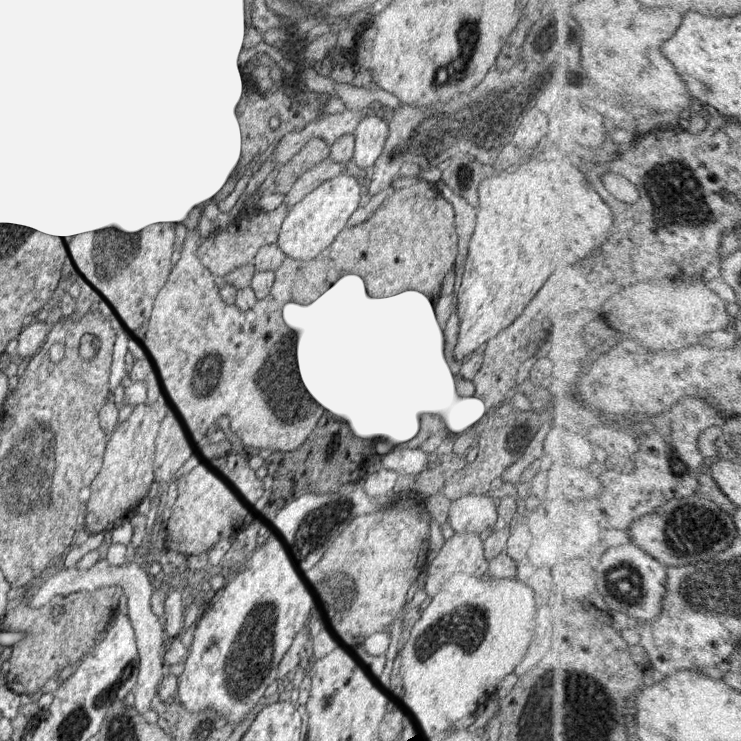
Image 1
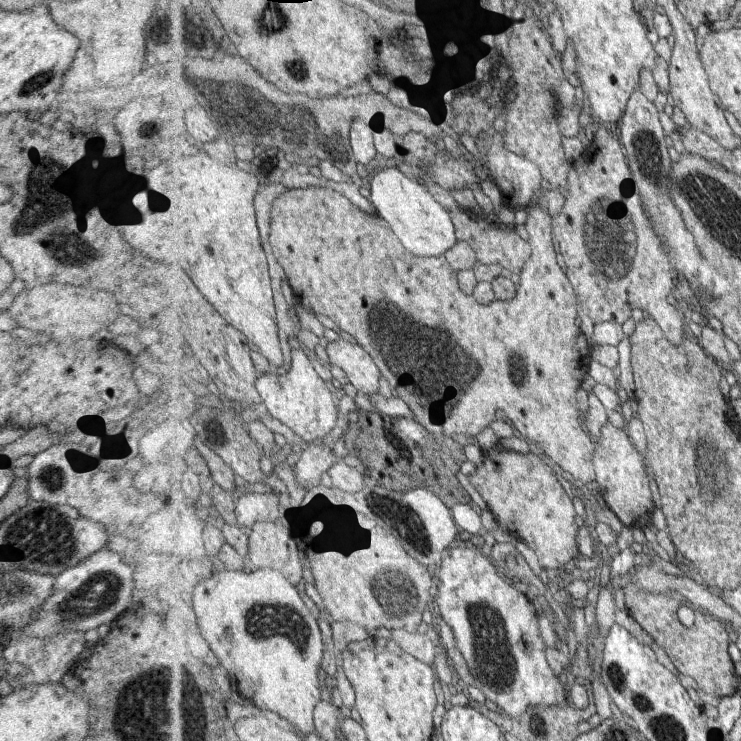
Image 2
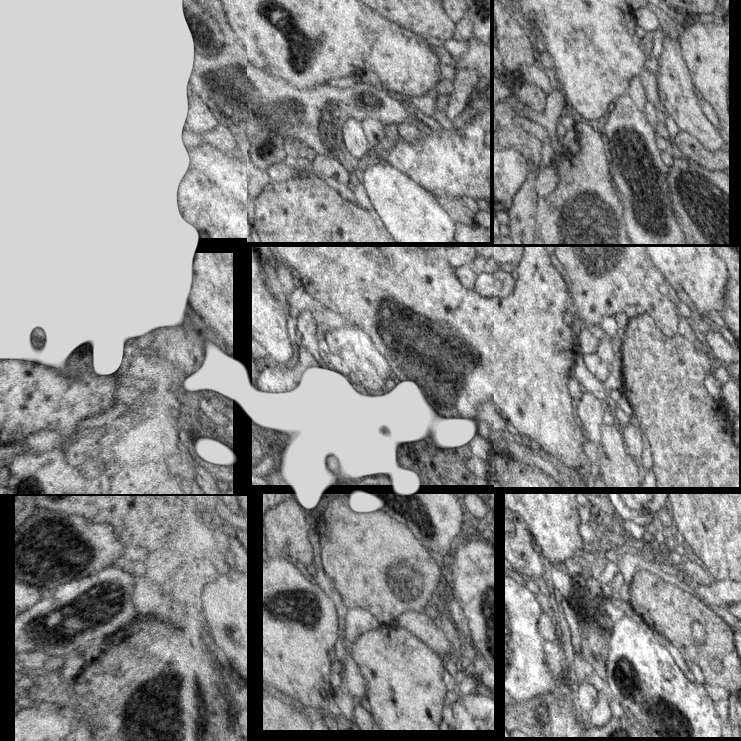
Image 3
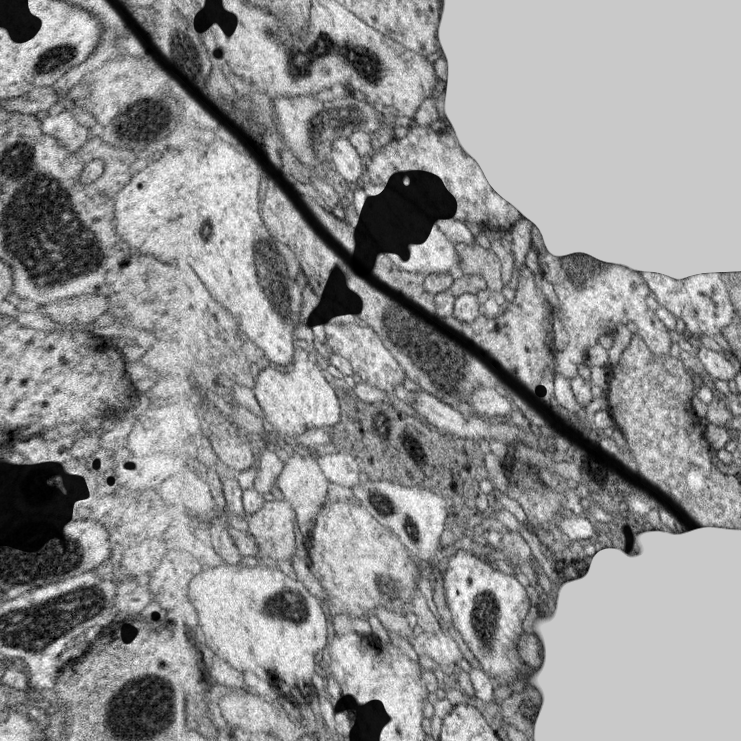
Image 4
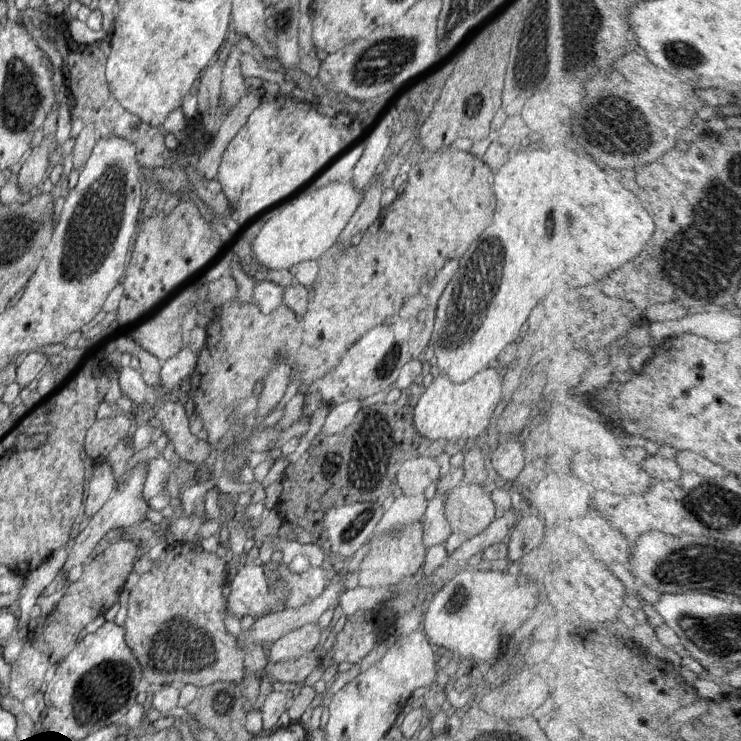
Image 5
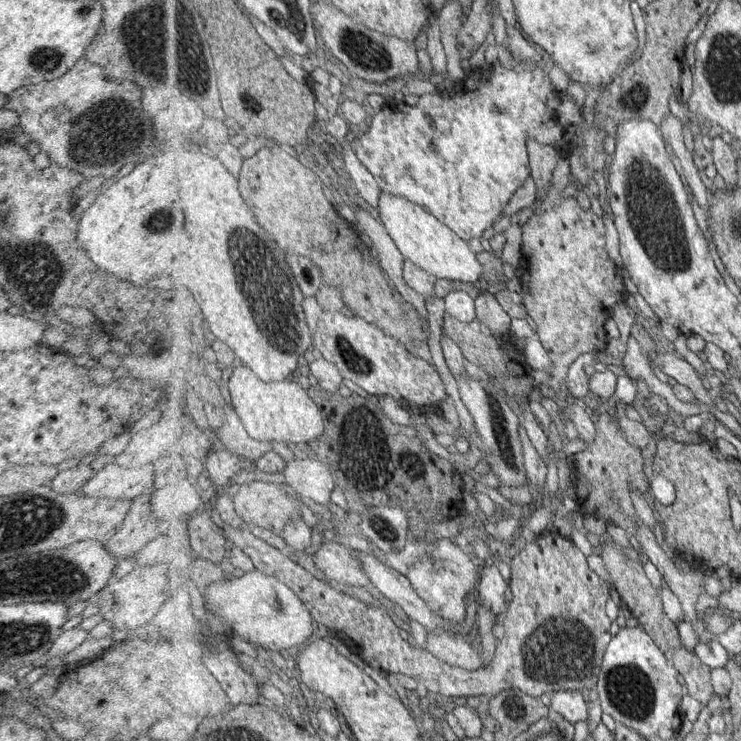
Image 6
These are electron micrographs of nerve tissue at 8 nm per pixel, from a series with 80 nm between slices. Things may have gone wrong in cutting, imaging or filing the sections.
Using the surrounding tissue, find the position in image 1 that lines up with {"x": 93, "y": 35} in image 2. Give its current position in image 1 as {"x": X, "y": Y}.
{"x": 643, "y": 37}

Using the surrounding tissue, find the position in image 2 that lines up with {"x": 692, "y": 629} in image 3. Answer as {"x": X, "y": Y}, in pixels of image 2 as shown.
{"x": 682, "y": 633}

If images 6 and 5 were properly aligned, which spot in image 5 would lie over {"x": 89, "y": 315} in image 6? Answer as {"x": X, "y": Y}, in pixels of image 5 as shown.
{"x": 652, "y": 311}

